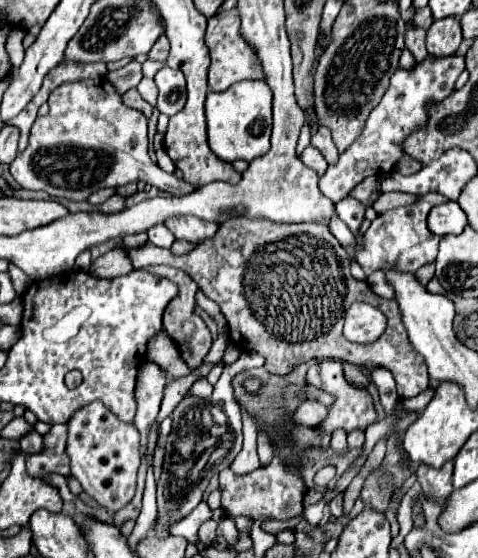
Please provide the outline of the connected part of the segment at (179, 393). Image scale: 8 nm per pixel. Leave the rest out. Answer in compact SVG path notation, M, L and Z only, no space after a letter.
M203 363L189 375L177 380L171 380L167 384L164 390L160 410L156 419L158 422L158 436L161 435L159 426L161 421L173 412L177 404L183 399L193 383L200 378L206 377L214 366L215 365L210 363Z

